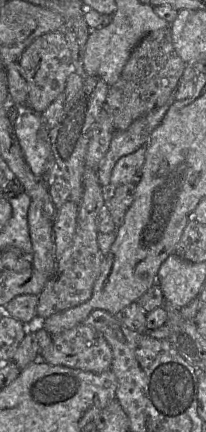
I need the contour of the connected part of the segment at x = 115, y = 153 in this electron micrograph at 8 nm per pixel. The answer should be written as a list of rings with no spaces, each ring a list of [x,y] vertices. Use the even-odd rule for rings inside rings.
[[[165,103],[148,113],[147,116],[135,120],[126,130],[115,132],[109,149],[97,170],[99,182],[103,187],[111,183],[112,170],[121,157],[147,145],[150,133],[161,122],[170,106],[171,104]]]

